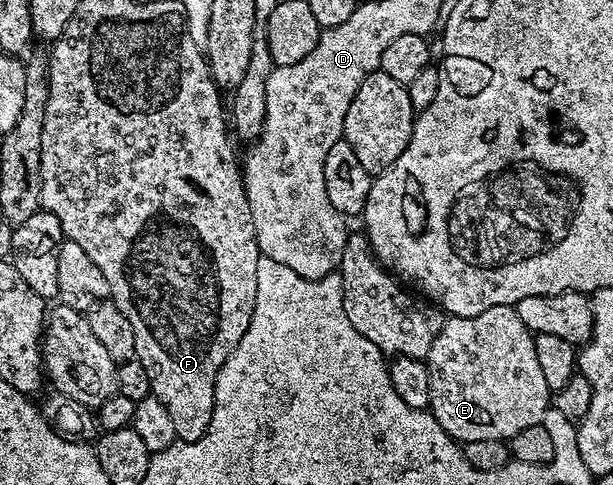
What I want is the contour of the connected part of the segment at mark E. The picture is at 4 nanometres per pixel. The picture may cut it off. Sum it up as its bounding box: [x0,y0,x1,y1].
[425,306,553,444]

